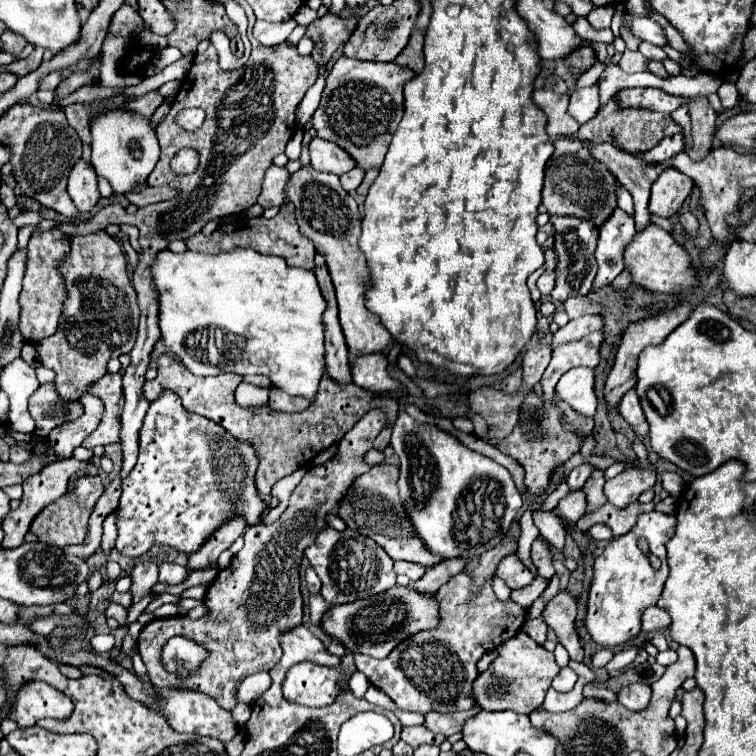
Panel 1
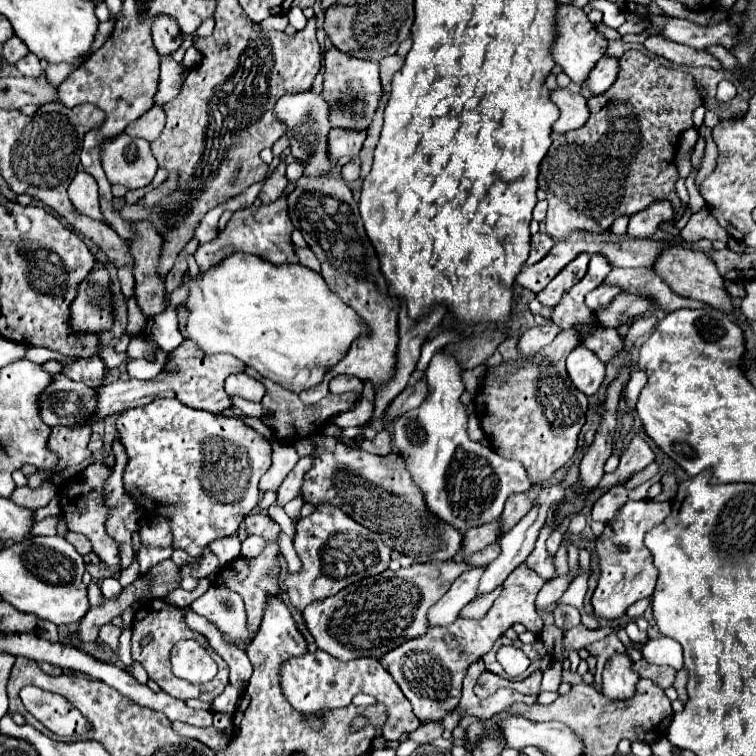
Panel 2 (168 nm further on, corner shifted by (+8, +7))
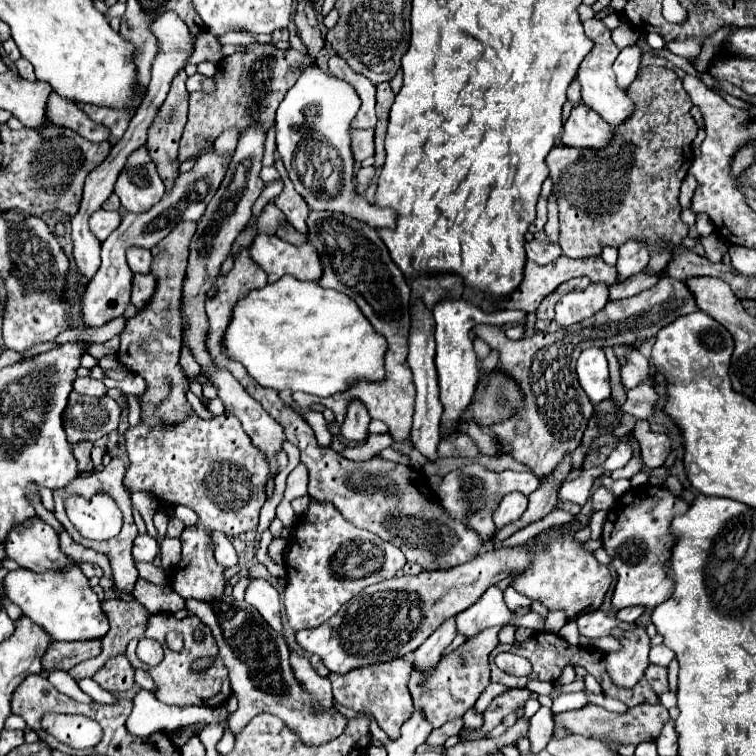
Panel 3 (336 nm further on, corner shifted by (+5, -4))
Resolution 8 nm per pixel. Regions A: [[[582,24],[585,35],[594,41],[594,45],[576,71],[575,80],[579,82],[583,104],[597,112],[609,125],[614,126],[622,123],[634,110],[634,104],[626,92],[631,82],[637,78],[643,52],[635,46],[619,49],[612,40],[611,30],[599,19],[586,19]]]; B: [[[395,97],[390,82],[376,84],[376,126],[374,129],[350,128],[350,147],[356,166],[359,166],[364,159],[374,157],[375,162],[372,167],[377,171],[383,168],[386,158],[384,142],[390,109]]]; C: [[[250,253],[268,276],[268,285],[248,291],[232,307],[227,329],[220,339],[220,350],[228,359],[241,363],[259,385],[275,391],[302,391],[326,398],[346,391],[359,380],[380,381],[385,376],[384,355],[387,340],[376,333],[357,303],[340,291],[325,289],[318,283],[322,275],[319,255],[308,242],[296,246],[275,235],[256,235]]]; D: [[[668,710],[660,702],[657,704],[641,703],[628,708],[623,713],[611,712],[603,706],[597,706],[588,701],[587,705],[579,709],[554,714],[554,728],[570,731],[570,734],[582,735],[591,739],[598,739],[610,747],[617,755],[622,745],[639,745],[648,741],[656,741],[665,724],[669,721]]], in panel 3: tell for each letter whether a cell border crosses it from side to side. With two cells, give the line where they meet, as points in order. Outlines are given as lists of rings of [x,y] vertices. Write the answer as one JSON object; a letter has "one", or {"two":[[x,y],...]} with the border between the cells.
{"A":{"two":[[621,50],[612,62],[611,67],[615,74],[616,85],[625,92]]},"B":{"two":[[374,129],[374,152],[372,156]]},"C":{"two":[[317,282],[314,280],[301,280],[296,276],[285,274],[268,283]]},"D":"one"}

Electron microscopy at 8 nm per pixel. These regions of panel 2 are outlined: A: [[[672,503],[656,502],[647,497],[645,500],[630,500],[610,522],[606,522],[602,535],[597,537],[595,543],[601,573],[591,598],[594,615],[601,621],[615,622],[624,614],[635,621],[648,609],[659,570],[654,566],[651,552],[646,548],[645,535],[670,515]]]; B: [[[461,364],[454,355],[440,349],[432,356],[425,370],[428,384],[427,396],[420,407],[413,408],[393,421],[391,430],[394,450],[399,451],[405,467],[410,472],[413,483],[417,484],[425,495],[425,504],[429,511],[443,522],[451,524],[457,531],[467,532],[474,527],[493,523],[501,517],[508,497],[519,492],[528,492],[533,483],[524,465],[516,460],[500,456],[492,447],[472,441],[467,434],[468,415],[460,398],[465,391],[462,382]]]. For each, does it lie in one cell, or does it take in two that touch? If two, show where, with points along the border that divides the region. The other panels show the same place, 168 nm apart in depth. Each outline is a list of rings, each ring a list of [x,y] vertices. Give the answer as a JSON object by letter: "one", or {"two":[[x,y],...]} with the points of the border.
{"A":{"two":[[649,598],[647,596],[637,599],[624,611],[625,613]]},"B":"one"}

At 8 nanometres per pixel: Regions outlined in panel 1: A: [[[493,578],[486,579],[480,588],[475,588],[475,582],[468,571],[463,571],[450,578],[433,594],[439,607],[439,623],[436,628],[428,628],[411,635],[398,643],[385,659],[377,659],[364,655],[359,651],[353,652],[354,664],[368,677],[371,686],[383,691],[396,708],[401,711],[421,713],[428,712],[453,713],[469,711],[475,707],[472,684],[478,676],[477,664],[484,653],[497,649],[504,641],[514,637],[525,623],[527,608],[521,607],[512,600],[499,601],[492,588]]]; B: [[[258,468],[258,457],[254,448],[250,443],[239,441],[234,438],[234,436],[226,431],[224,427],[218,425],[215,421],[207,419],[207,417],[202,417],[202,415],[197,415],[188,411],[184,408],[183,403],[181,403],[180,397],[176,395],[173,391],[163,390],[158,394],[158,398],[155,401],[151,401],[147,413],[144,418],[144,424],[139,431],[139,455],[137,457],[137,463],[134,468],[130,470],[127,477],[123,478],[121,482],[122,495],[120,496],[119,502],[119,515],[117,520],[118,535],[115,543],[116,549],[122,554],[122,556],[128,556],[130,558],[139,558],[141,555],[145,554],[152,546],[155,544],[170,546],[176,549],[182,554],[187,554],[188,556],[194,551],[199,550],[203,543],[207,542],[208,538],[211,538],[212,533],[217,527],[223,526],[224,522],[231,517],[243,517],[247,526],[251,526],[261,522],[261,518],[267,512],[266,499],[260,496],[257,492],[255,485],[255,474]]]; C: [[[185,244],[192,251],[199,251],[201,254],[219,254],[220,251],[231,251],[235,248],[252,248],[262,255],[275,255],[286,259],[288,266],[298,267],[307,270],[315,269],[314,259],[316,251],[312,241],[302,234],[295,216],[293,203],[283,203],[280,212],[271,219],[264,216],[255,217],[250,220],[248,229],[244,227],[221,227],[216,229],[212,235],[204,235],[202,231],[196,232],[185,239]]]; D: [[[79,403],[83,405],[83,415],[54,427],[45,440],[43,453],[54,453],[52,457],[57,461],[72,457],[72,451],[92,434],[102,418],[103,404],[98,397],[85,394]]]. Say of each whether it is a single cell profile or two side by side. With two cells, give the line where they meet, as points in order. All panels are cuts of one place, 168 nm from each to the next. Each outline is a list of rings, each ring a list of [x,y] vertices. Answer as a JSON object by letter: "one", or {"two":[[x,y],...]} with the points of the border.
{"A":"one","B":"one","C":"one","D":"one"}

